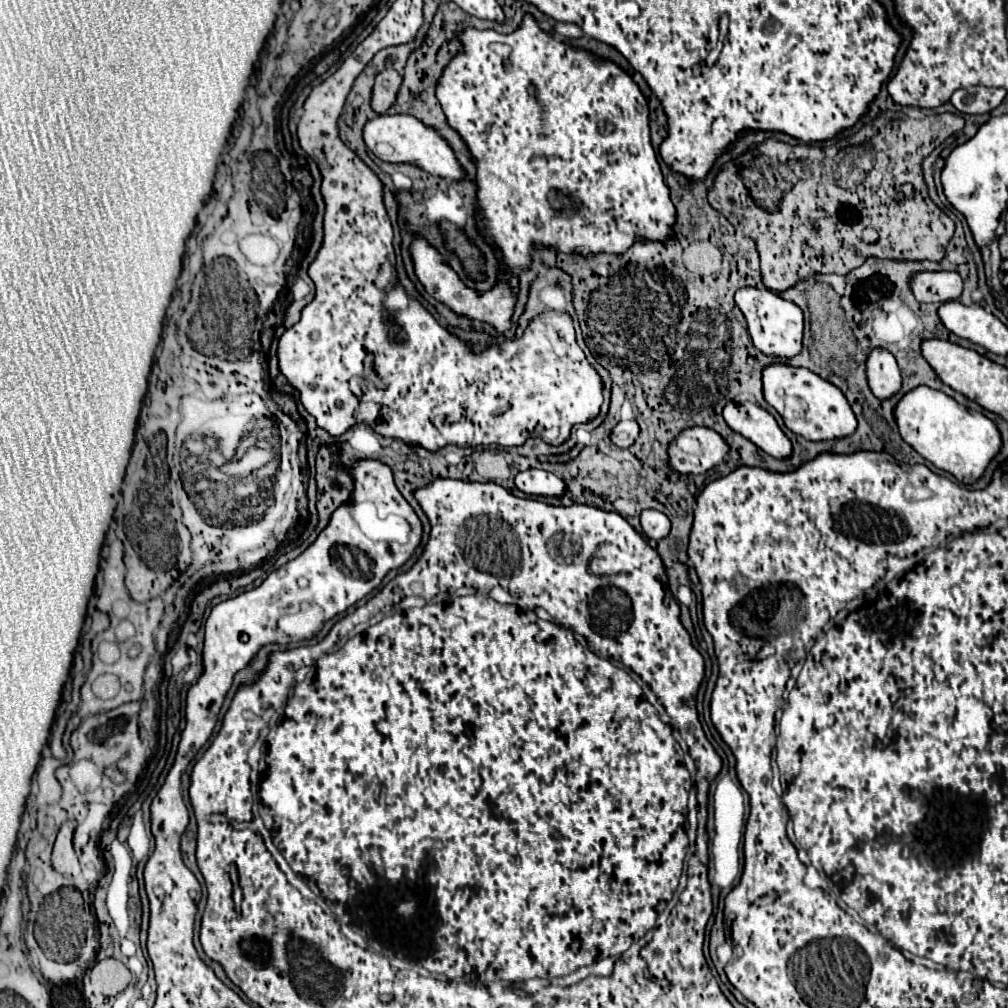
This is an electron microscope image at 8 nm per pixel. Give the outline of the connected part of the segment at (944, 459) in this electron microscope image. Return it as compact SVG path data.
M918 386L906 392L894 408L894 418L898 420L898 430L906 444L962 484L976 482L1002 444L1000 432L990 418L928 386Z

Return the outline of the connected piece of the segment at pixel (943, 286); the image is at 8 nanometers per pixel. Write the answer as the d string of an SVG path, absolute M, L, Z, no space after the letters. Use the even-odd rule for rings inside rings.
M956 270L916 272L910 276L910 290L918 302L950 302L962 294L962 278Z

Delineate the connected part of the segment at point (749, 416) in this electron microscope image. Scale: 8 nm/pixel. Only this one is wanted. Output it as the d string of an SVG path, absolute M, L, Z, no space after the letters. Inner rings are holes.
M752 400L746 402L728 402L722 410L726 424L754 442L758 448L768 452L774 458L788 458L792 452L792 444L786 434L780 430L774 416L758 406Z

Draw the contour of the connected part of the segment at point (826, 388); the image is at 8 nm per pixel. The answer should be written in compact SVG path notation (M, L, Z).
M784 362L770 364L762 370L762 384L766 402L776 408L784 424L794 434L804 436L806 440L832 440L850 436L856 430L856 416L842 390L832 382L820 378L818 374L810 372L808 368L796 368Z

